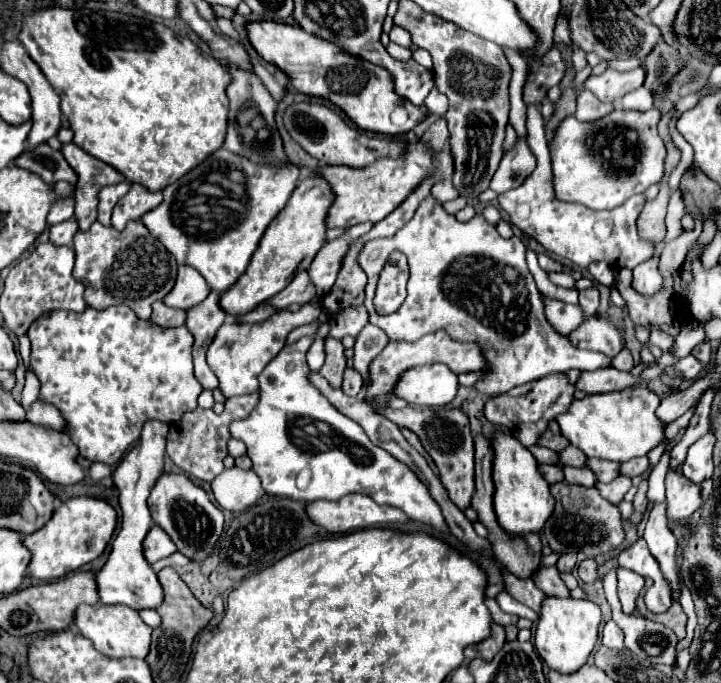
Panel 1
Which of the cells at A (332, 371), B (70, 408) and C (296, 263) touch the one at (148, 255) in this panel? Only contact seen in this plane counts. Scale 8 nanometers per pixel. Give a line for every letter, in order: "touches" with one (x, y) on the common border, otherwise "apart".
A: apart
B: touches (119, 305)
C: apart

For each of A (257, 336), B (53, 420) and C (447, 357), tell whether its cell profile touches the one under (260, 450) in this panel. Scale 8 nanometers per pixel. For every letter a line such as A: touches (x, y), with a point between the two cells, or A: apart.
A: touches (265, 366)
B: apart
C: apart

